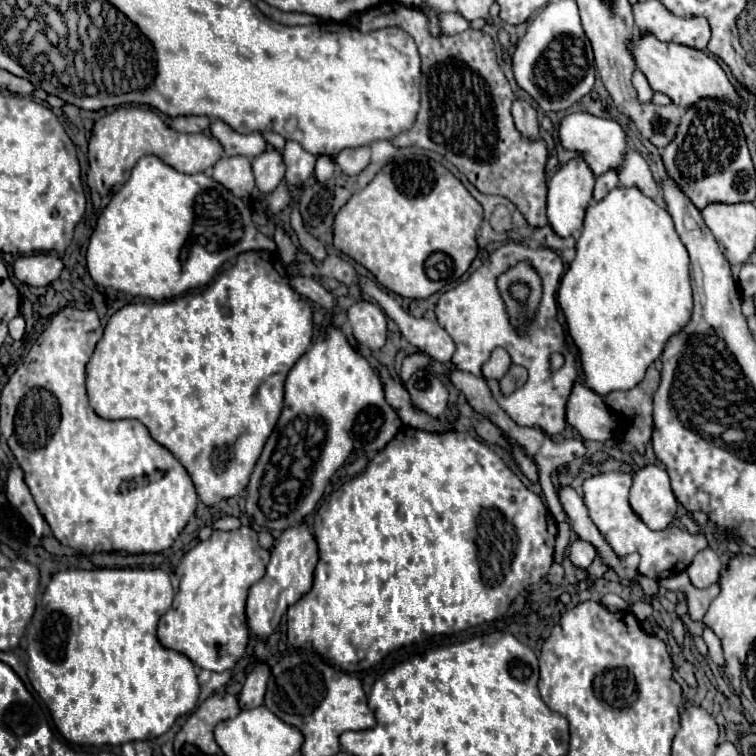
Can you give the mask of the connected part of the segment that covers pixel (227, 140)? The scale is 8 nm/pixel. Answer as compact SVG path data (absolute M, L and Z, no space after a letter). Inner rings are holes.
M213 120L211 132L221 142L227 156L241 154L241 156L257 158L261 156L261 152L267 150L267 142L259 132L239 134L239 132L233 132L233 128L229 128L229 124L225 124L223 120Z

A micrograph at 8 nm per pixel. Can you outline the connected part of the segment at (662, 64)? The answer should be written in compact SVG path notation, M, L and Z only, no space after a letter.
M639 36L639 38L627 40L625 44L637 64L637 70L645 74L651 88L655 92L667 94L677 106L687 108L707 96L727 100L733 106L741 104L741 100L737 98L737 94L735 94L731 82L727 80L725 72L721 70L721 66L711 56L707 56L703 50L695 50L695 48L683 46L683 44L665 44L665 42L657 40L655 36Z

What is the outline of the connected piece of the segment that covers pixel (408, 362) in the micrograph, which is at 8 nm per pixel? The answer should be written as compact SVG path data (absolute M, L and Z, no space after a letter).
M423 352L407 354L407 356L403 358L403 366L401 366L401 378L403 378L403 382L407 382L409 376L411 376L413 372L421 370L421 368L429 370L429 360L431 360L431 358L429 358L427 354L423 354Z

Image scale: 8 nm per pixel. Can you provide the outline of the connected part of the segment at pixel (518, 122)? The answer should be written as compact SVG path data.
M515 100L513 102L513 118L515 118L515 126L517 130L529 138L529 140L537 140L539 138L539 122L537 122L537 112L535 108L525 102L525 100Z

